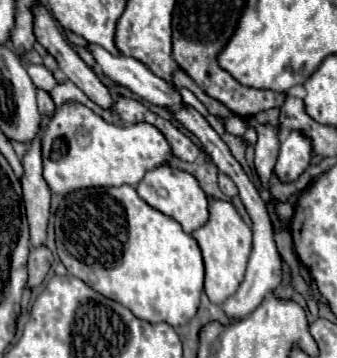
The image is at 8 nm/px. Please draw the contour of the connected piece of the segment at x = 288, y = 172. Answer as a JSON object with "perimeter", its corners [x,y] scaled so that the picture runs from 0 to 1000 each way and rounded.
{"perimeter":[[[884,366],[855,372],[831,399],[825,455],[813,466],[819,494],[837,511],[861,511],[861,506],[884,500],[908,478],[908,466],[920,455],[920,433],[926,433],[926,405],[920,405],[914,383],[902,383]]]}

